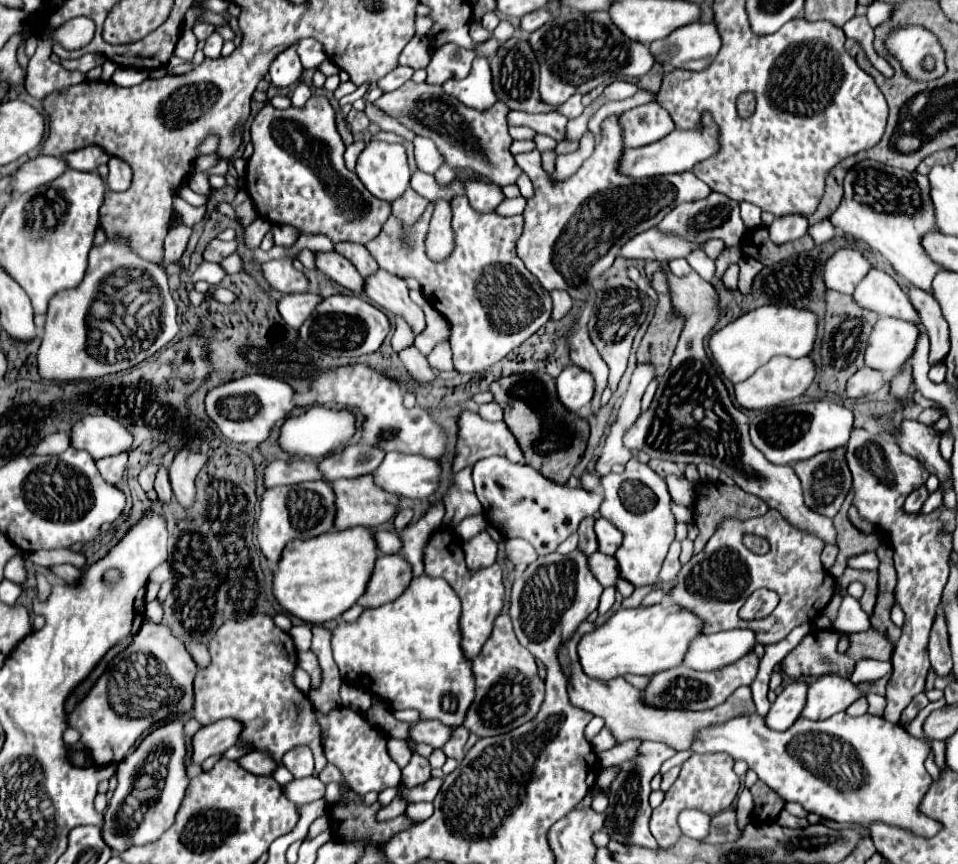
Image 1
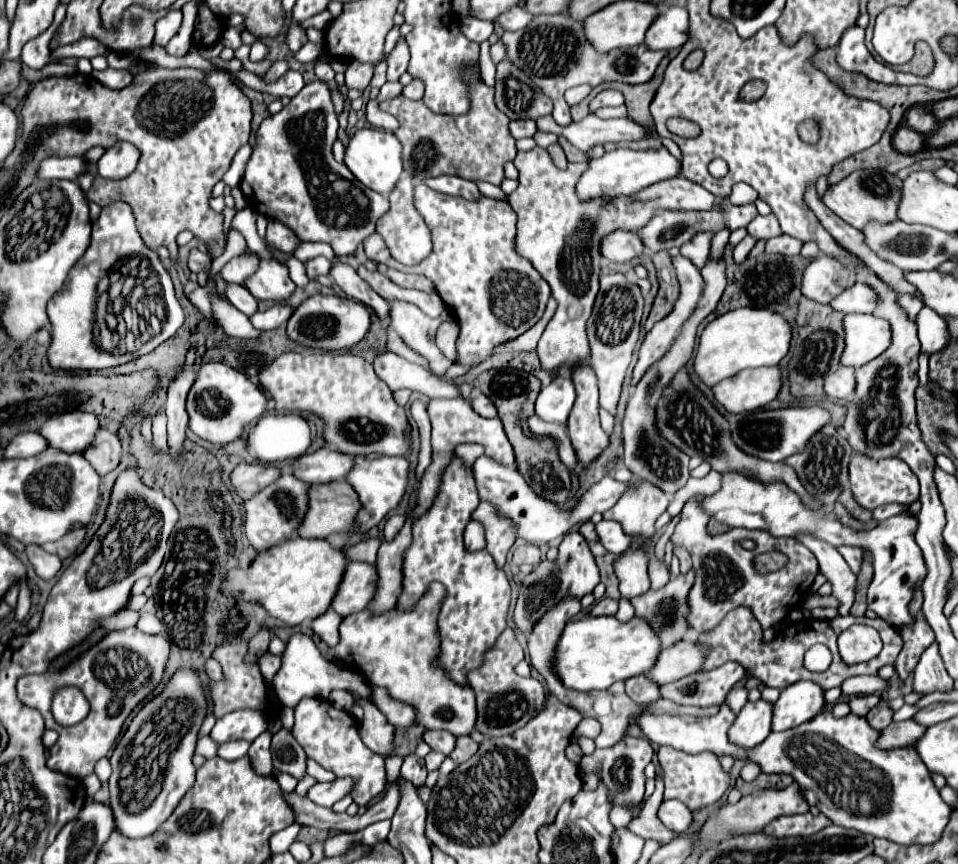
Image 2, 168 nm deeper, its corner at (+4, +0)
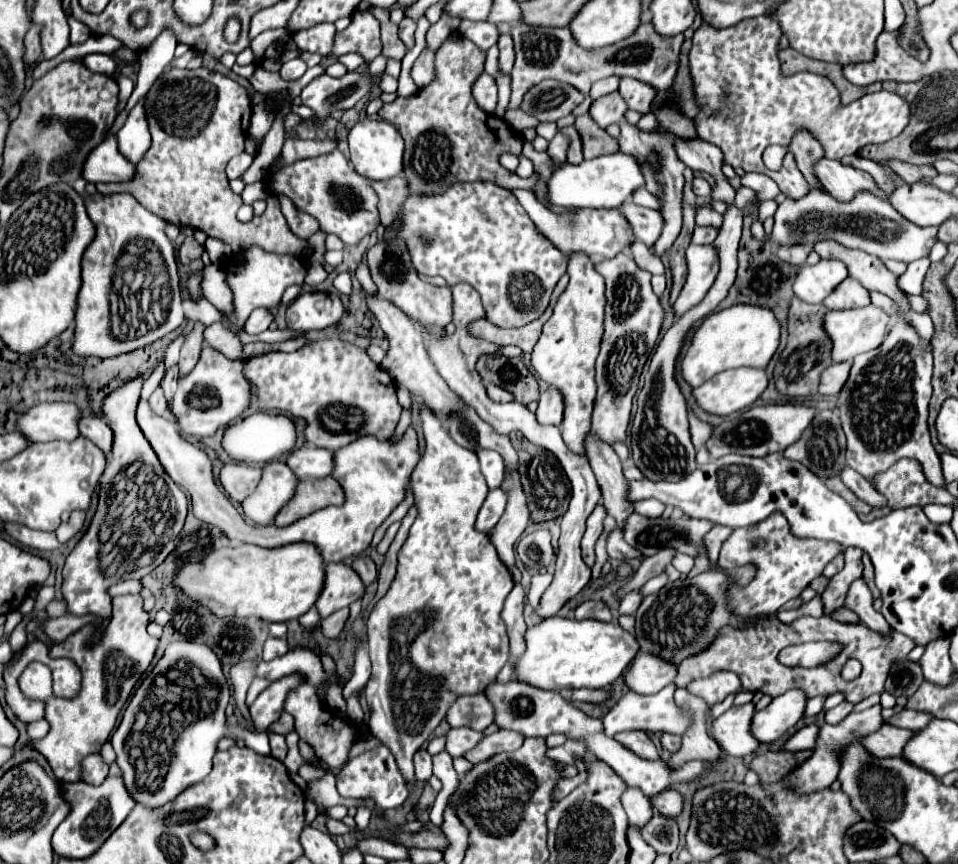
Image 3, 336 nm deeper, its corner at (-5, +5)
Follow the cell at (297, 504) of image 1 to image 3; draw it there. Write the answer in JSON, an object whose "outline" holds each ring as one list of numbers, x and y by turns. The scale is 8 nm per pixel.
{"outline":[[282,460,266,464,256,490,242,502,244,514,260,526,272,524,278,510,294,496,296,484,298,478]]}

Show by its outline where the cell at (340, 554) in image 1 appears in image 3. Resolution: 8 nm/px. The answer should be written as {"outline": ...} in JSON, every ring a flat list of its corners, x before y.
{"outline":[[304,542,280,548,236,546,206,552,200,562,186,562,174,572,172,586,186,598,208,608,218,618,260,618,264,622,288,622,308,612,324,584,320,552]]}

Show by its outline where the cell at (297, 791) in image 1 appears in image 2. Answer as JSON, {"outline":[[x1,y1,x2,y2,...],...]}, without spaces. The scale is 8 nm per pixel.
{"outline":[[335,779,333,783,315,783,309,791,307,797,321,807,333,807,333,803,337,803,339,799,343,799,353,787,353,781,347,779]]}

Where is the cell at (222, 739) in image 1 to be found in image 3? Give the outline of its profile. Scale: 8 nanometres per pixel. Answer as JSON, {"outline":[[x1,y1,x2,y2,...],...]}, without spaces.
{"outline":[[290,674,288,678,274,680,270,686,266,686,258,694,258,698,254,700,254,704,250,706,250,716,252,716,254,726,258,730,268,730,268,726,272,722,276,722,280,718,280,714,284,712,286,696,292,690,296,690,302,682,304,682,302,674]]}

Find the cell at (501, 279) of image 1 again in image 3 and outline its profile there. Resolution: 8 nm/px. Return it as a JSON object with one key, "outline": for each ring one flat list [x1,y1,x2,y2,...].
{"outline":[[492,182,456,184,444,194,414,196,404,204,404,228,400,236,406,240,416,270,424,276,442,276,450,286,458,282,470,284,484,302,486,318,500,328,518,328,538,318,550,300,550,294,564,276,568,256,562,254,544,234,536,230,526,210,510,190]]}

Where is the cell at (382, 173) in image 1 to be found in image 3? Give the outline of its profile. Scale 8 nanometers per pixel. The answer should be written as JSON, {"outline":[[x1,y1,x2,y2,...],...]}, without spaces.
{"outline":[[362,120,358,122,350,134,350,162,354,170,368,178,368,180,386,180,402,174,402,154,404,154,404,140,396,126,388,124,386,120]]}

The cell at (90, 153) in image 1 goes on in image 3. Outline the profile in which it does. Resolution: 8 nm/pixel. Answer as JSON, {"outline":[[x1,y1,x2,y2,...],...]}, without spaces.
{"outline":[[162,32,158,36,158,40,144,52,140,52,140,70,138,70,138,80,134,86,134,92,126,104,126,110,120,114,120,118,116,118,116,124,112,126,114,134,118,132,118,128,124,124,128,112,134,108,134,104,150,90,150,86,154,84,154,80,166,70,166,66,172,62,174,58,174,48,176,48,176,40,170,32]]}

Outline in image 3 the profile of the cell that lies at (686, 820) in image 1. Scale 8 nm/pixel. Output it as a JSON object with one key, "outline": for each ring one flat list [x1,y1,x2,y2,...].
{"outline":[[662,790,660,794,654,794,648,798,652,808,656,808,662,816,676,818,682,810,682,796,676,790]]}

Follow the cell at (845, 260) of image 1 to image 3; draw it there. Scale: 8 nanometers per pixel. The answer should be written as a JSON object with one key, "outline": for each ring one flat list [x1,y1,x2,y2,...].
{"outline":[[820,260,814,266,802,266,792,286,794,296,808,304,820,304,844,278,846,266,838,260]]}

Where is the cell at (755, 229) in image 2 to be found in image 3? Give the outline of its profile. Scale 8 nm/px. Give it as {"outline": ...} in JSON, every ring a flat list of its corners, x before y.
{"outline":[[810,188,810,192,800,200,786,198,776,214,774,214,774,228,768,242,774,242,776,246,794,246,794,244,810,244,822,240,836,240,846,248,858,248,866,254,874,254,880,260,900,260,900,262,912,262,922,256,930,254,932,244,936,238,938,228,920,228,908,222,904,216,900,216,892,206,888,206,886,200,874,196,872,192,860,192,852,202,840,202,832,198,832,194,826,194,824,188]]}

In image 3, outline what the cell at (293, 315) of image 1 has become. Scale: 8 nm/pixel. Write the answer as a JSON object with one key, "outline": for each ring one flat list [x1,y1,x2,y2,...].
{"outline":[[260,308,260,310,254,310,250,316,248,316,248,320,246,320,246,324,244,324,244,332,246,334,260,334,260,332,264,332,266,328,268,328,268,324,274,320,274,316,268,312,268,310,264,310,264,308]]}

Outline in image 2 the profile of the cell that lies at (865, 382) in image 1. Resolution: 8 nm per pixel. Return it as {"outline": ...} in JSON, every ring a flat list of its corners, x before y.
{"outline":[[839,367,835,373,825,377,825,393,833,399,845,399,855,393,855,369]]}

